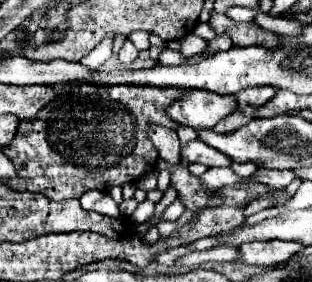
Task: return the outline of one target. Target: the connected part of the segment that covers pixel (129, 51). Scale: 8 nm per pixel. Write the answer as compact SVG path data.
M126 39L124 47L122 47L120 53L118 53L118 59L120 59L122 63L132 63L136 57L138 57L138 49L132 45L132 41Z

